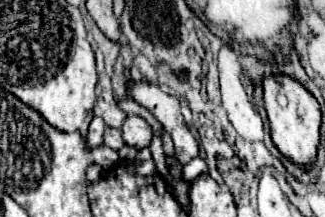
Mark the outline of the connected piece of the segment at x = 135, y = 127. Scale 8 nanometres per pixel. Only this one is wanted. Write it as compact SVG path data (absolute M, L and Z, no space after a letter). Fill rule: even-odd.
M126 117L122 123L122 135L126 145L134 147L134 149L142 149L148 147L152 141L152 127L142 119L142 117Z

